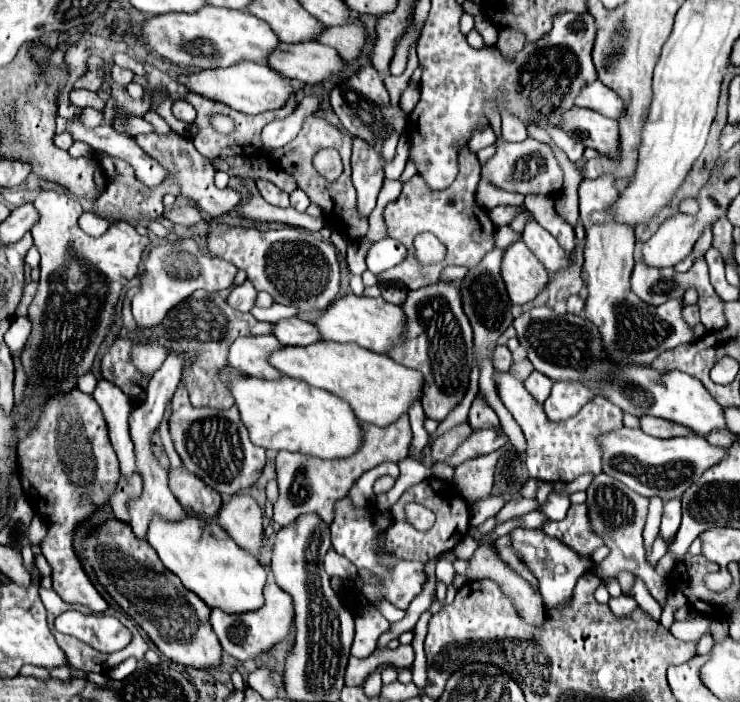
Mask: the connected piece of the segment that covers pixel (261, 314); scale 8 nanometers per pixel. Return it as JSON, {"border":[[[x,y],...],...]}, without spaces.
{"border":[[[274,303],[269,308],[253,308],[251,314],[260,322],[275,323],[284,318],[290,318],[298,313],[297,308],[294,306],[285,306],[282,304]]]}

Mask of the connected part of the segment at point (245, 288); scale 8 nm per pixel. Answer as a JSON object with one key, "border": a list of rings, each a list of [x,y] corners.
{"border":[[[243,282],[241,286],[237,286],[229,292],[227,304],[231,304],[231,308],[235,308],[239,312],[249,312],[255,304],[255,296],[257,296],[257,290],[253,288],[253,284]]]}

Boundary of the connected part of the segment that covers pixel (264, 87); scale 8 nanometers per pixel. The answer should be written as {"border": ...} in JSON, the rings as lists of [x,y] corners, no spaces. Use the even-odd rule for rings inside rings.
{"border":[[[239,62],[229,68],[193,72],[189,76],[179,76],[177,82],[187,86],[191,92],[197,92],[209,100],[227,104],[233,110],[239,110],[243,114],[261,114],[267,110],[279,110],[291,96],[297,96],[299,92],[289,78],[283,78],[283,74],[259,62]]]}

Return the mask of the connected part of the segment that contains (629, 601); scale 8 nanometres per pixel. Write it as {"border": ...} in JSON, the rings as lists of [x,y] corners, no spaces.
{"border":[[[623,594],[617,598],[610,597],[608,605],[613,614],[619,617],[631,614],[637,607],[637,603],[633,598],[624,596]]]}

